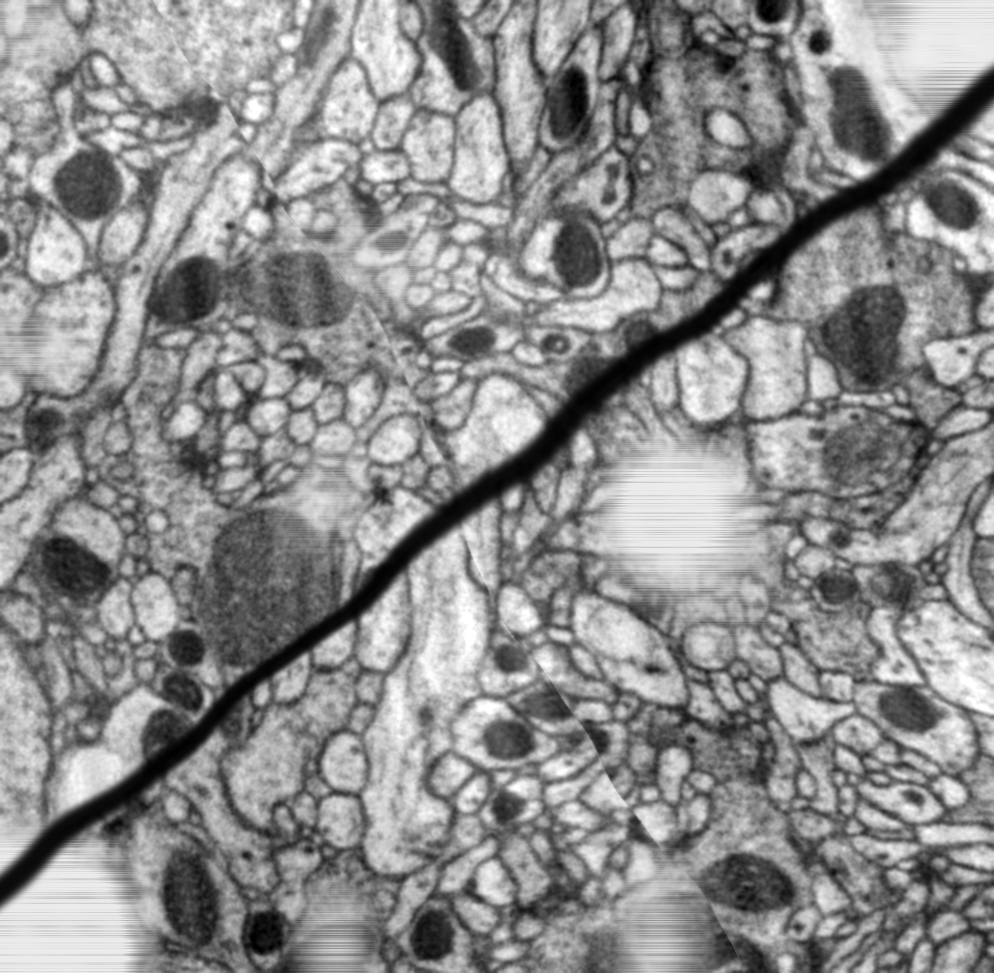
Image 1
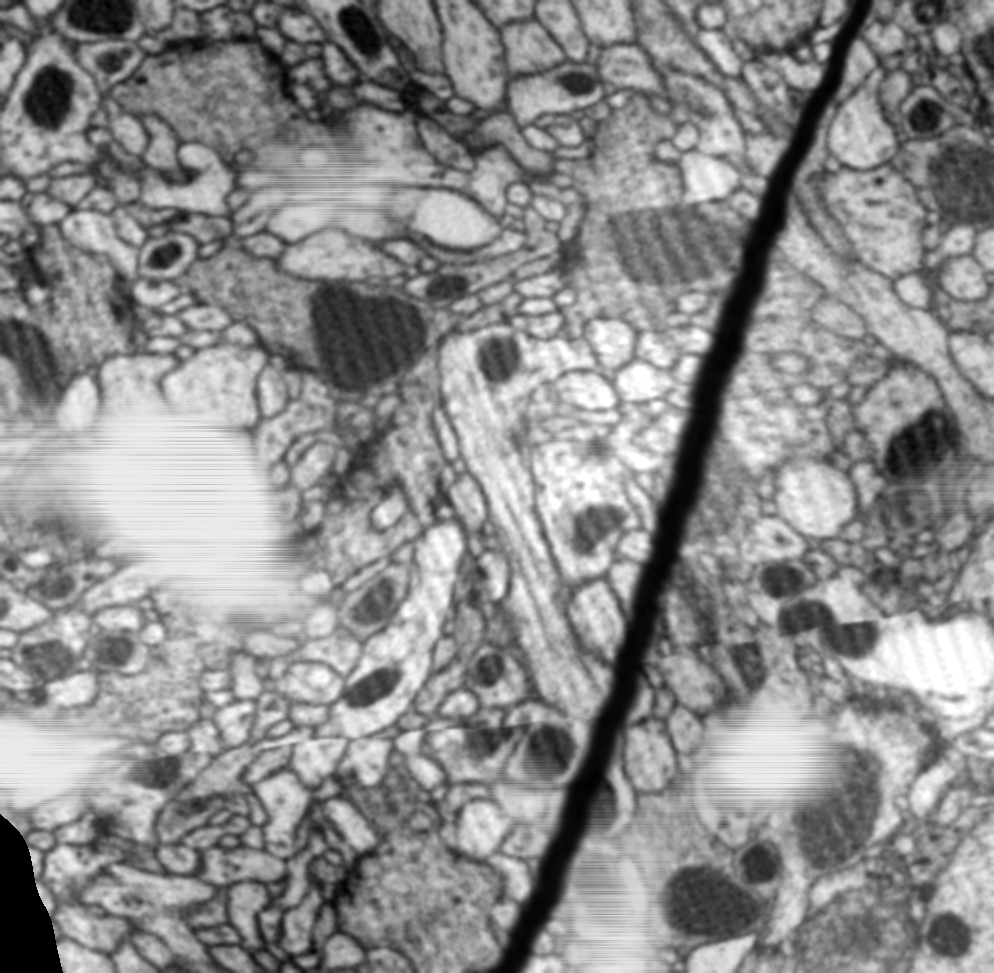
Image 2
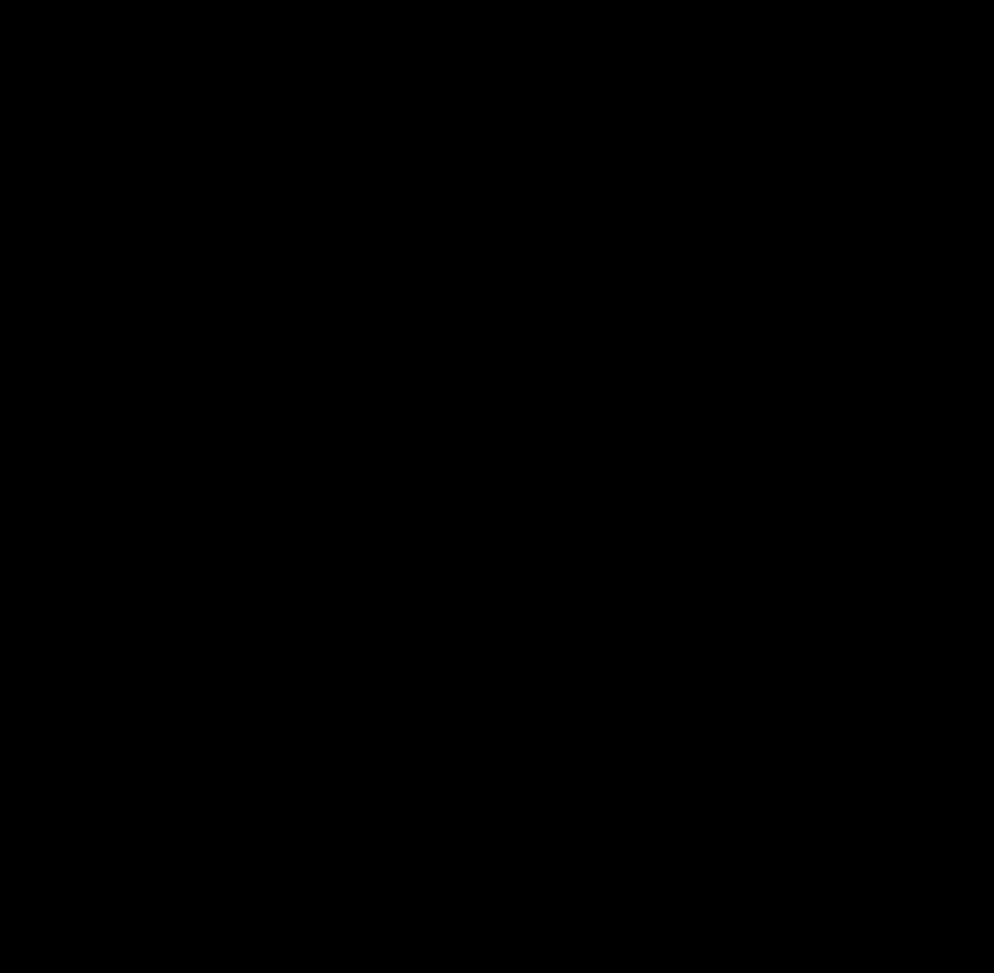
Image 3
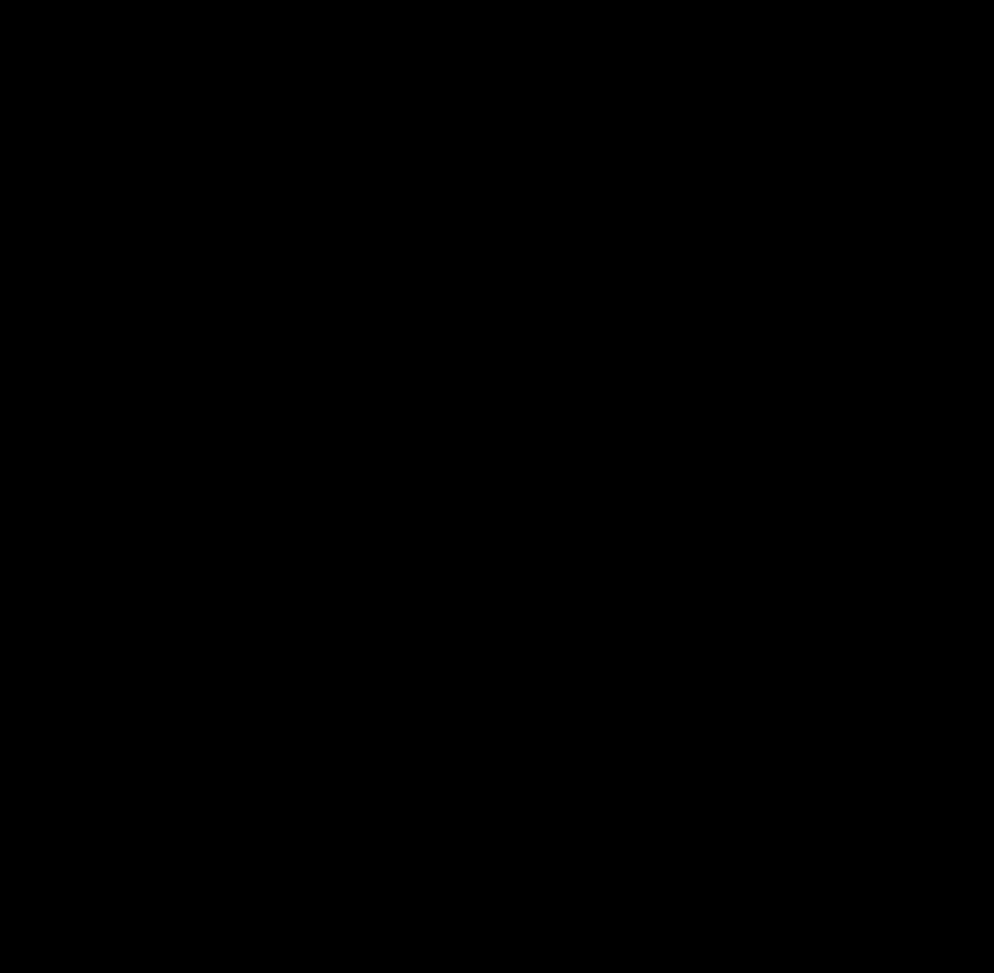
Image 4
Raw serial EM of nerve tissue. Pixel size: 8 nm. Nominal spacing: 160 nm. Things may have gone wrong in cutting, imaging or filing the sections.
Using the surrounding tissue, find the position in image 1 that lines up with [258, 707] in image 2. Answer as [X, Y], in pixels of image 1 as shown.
[758, 664]

